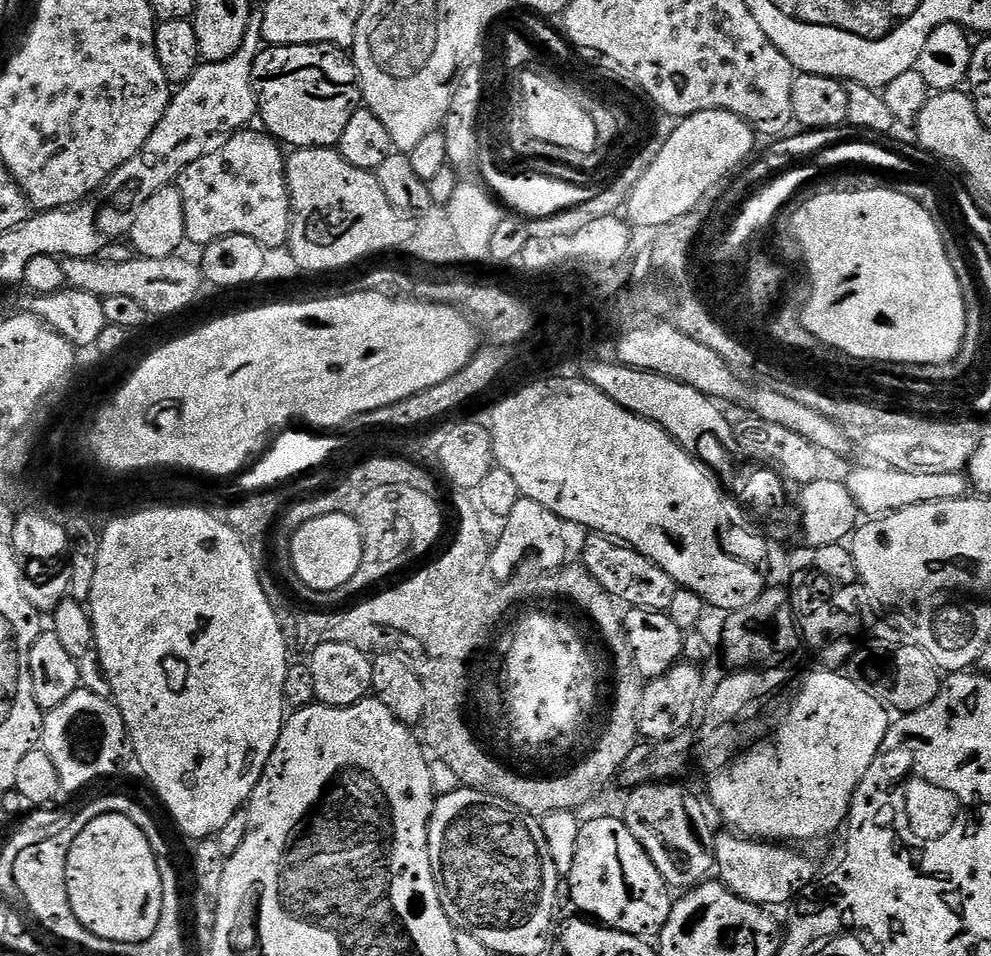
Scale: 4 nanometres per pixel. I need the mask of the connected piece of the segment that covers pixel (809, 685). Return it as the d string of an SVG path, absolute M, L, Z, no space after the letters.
M768 666L763 670L736 670L721 682L716 688L716 693L712 696L712 701L708 704L708 713L704 716L704 725L700 728L700 740L695 745L694 752L700 755L700 768L704 771L704 780L708 783L708 796L712 799L712 804L716 807L716 812L725 820L729 829L735 830L745 838L759 840L761 842L796 842L792 840L824 840L827 836L832 836L836 831L843 829L846 824L843 815L847 813L852 805L852 795L856 793L856 788L862 782L866 770L870 770L870 762L880 752L882 742L888 733L890 723L889 709L886 707L879 695L869 692L848 677L847 674L838 673L836 670L820 670L824 672L808 672L801 680L796 680L793 684L788 684L780 692L780 700L776 700L776 688L784 684L784 680L775 672L774 667Z

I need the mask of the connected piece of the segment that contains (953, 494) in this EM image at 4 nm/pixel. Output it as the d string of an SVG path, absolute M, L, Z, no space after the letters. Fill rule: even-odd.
M881 464L858 466L852 469L844 481L861 513L868 516L887 515L906 506L922 502L965 499L972 490L971 480L965 471L950 474L922 474L898 471Z

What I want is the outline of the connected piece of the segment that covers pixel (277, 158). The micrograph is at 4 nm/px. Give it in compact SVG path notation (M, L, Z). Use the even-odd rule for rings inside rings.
M241 130L233 132L231 136L223 141L224 144L213 147L202 158L198 158L198 162L190 162L190 166L186 166L186 170L182 173L178 181L178 187L182 198L184 199L184 213L186 214L186 237L192 240L197 246L208 244L212 240L216 240L220 236L233 236L234 234L242 234L254 238L266 250L272 248L283 249L288 242L288 231L290 230L290 222L292 221L292 207L290 206L290 194L288 193L288 170L286 167L286 152L283 147L273 137L269 136L267 131L248 132L252 130Z

